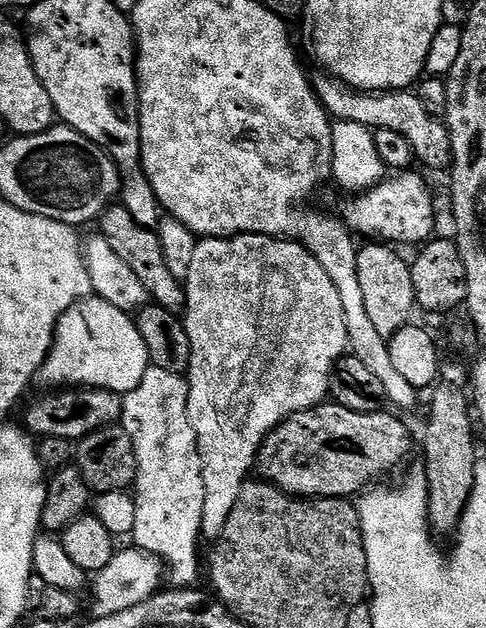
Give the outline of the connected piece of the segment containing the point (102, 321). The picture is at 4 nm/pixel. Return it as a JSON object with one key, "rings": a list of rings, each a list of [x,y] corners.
{"rings":[[[92,294],[69,306],[57,322],[55,341],[51,343],[47,361],[39,368],[37,380],[48,384],[51,390],[70,386],[75,390],[100,388],[126,394],[139,385],[141,378],[145,378],[150,364],[145,342],[134,319]]]}

